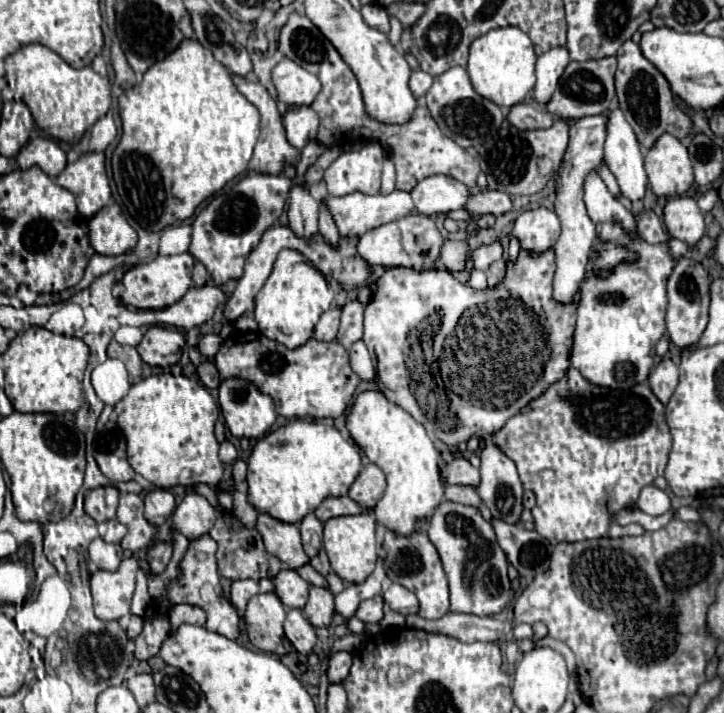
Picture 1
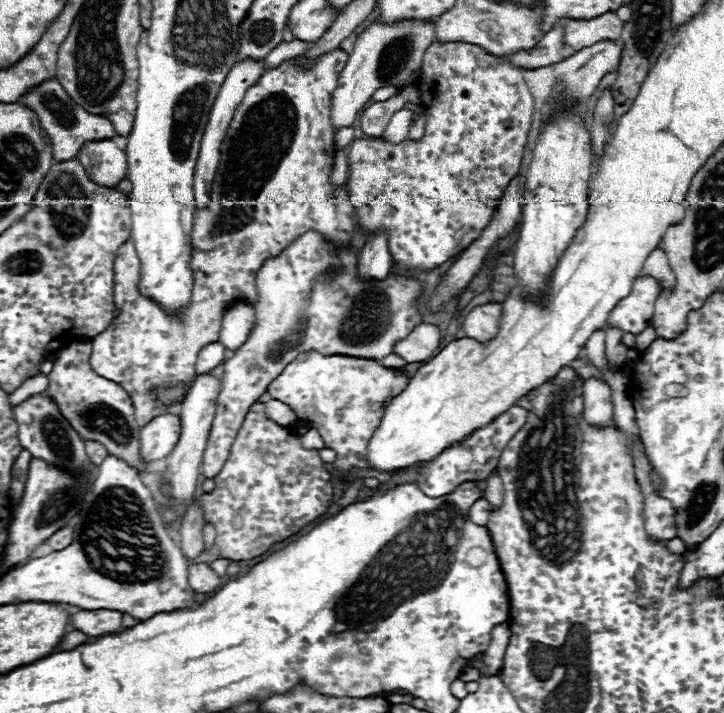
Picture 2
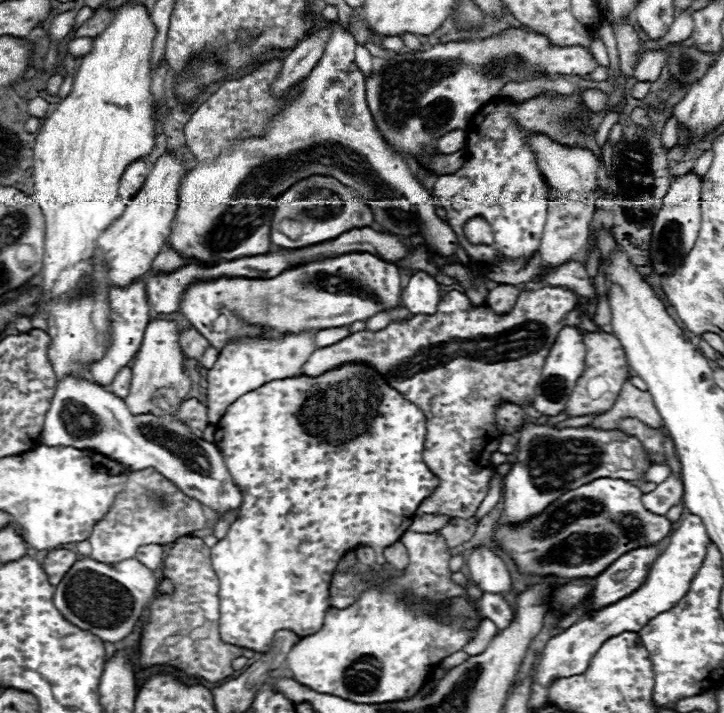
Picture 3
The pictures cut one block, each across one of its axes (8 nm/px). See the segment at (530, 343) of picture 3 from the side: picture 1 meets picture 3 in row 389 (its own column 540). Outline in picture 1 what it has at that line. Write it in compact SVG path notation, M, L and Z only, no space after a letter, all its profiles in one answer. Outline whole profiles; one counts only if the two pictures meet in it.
M572 366L564 378L550 384L538 398L530 400L516 416L494 432L492 442L516 462L524 488L536 494L536 506L532 508L534 530L552 546L606 536L606 528L614 518L608 510L610 500L614 498L618 510L636 506L640 490L652 484L656 476L664 476L672 444L666 424L666 408L652 394L648 384L636 384L632 390L608 390L588 382Z

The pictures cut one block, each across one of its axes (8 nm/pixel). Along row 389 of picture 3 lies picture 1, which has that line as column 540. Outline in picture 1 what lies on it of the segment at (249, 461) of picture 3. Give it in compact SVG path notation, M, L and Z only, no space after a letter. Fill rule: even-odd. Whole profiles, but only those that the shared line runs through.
M520 250L520 256L518 256L518 262L512 266L508 264L508 270L506 270L506 278L500 286L496 288L486 288L486 290L472 290L470 286L464 286L460 284L450 272L416 272L416 270L408 270L408 268L390 268L386 270L378 280L376 280L376 294L370 298L366 310L364 310L364 344L368 346L370 352L376 354L376 384L380 388L380 392L396 406L400 406L402 410L406 410L416 422L420 422L428 436L434 440L434 444L438 446L438 450L448 450L448 452L456 452L460 450L458 444L464 444L470 436L478 434L478 438L488 438L492 436L498 428L502 428L502 424L520 412L522 406L526 406L532 398L540 396L554 380L562 378L566 374L566 368L570 366L570 360L568 360L568 344L572 342L572 332L574 332L574 324L576 324L576 304L578 304L578 296L574 300L574 304L568 304L568 306L560 306L560 304L554 304L552 300L552 278L554 278L554 252L544 252L540 258L532 258L528 252ZM550 338L556 340L556 352L550 350ZM466 354L472 354L470 356L470 386L466 386ZM442 366L448 366L452 368L456 374L454 378L450 378L446 382L446 376L442 374ZM422 390L422 396L432 392L432 394L438 394L440 396L440 402L422 402L418 400L418 392Z

